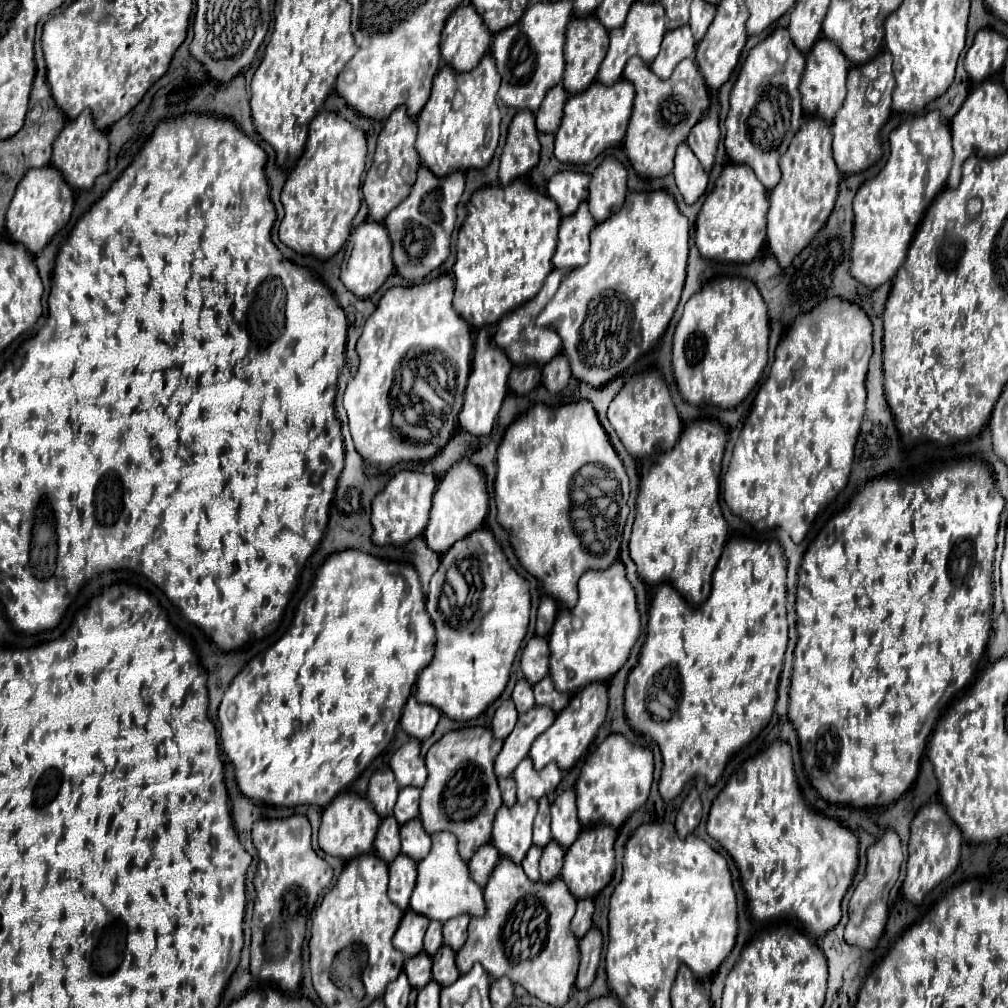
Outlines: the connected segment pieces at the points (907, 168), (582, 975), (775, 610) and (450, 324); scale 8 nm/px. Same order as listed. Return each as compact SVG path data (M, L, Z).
M929 112L925 116L903 122L899 128L891 132L889 142L891 142L891 152L889 152L889 160L885 168L875 178L867 180L863 188L859 188L855 196L855 204L853 204L855 224L853 224L853 248L851 248L851 276L871 290L895 278L897 270L901 268L907 256L909 244L917 232L917 226L927 206L935 200L939 192L943 192L949 170L951 170L951 162L953 162L949 126L941 124L939 112Z
M591 928L591 932L587 932L583 940L579 940L579 952L581 952L581 962L579 962L575 988L583 990L593 984L601 960L601 932L597 928Z
M751 540L727 542L723 556L713 572L711 596L699 608L691 608L671 586L659 586L651 602L647 640L641 648L637 666L631 670L625 688L625 714L629 726L653 738L661 750L663 770L659 794L665 802L677 798L693 776L705 776L713 786L729 758L747 746L771 720L777 684L787 650L787 618L785 618L785 570L787 560L783 546L759 546Z
M439 276L431 282L417 286L389 288L379 300L377 310L369 316L363 334L357 340L359 366L355 376L347 382L343 406L347 410L355 448L361 454L361 458L365 458L363 462L367 464L365 468L369 476L383 474L401 460L429 462L451 440L451 432L439 432L437 440L433 442L405 444L403 436L395 432L391 426L393 410L389 404L389 390L393 386L401 360L407 356L409 350L433 350L447 356L457 370L457 398L463 396L467 376L471 372L473 338L471 338L471 326L453 310L451 276Z

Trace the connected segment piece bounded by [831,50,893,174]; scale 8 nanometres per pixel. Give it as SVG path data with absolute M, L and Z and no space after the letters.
M887 50L879 52L879 56L875 56L875 60L869 60L867 64L861 64L859 68L851 68L849 76L847 76L847 98L843 102L843 108L839 108L831 130L833 130L833 154L835 154L835 162L837 168L843 174L855 174L861 170L867 170L869 166L873 166L881 156L883 156L883 146L879 140L881 128L885 126L889 114L891 114L891 88L883 94L879 104L871 104L865 96L867 84L875 78L879 78L881 74L891 72L891 54Z

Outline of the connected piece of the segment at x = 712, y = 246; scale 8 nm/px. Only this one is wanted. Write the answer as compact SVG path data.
M729 164L723 168L715 190L707 196L695 228L695 244L701 258L733 264L749 264L767 240L767 190L755 172L745 164Z

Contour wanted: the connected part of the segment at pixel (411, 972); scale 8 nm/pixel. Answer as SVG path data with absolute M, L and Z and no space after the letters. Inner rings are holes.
M421 952L419 956L413 956L407 960L403 972L407 974L411 988L415 990L423 988L431 980L431 958L425 952Z

